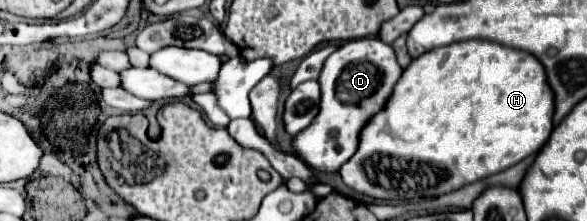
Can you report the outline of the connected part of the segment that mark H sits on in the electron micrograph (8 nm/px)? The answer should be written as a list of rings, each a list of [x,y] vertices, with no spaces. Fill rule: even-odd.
[[[466,40],[466,42],[454,42],[450,46],[442,46],[434,48],[426,54],[422,54],[420,58],[416,58],[402,74],[400,84],[396,84],[396,90],[392,94],[392,98],[388,100],[388,106],[376,114],[376,118],[372,118],[372,122],[368,122],[368,126],[362,130],[362,140],[358,146],[358,152],[340,166],[340,176],[344,180],[346,186],[354,188],[360,194],[366,194],[370,198],[376,200],[390,200],[390,202],[404,202],[404,200],[414,200],[416,198],[430,198],[430,196],[440,196],[452,190],[462,188],[464,184],[472,184],[476,180],[488,178],[492,174],[498,174],[514,164],[518,164],[520,160],[536,154],[544,142],[548,140],[550,132],[552,132],[552,114],[554,114],[554,92],[548,84],[546,78],[546,70],[542,66],[540,60],[536,60],[530,52],[524,50],[516,50],[516,48],[508,48],[490,40]]]

